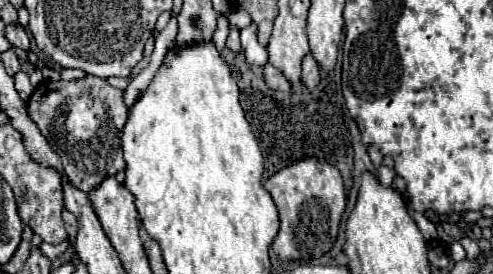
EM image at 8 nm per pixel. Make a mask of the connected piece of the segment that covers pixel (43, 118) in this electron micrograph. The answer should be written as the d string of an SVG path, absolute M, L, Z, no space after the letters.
M87 75L77 81L43 81L27 101L27 113L59 155L63 171L75 189L91 191L105 177L123 169L119 135L127 121L127 105L123 91L111 87L105 79Z

